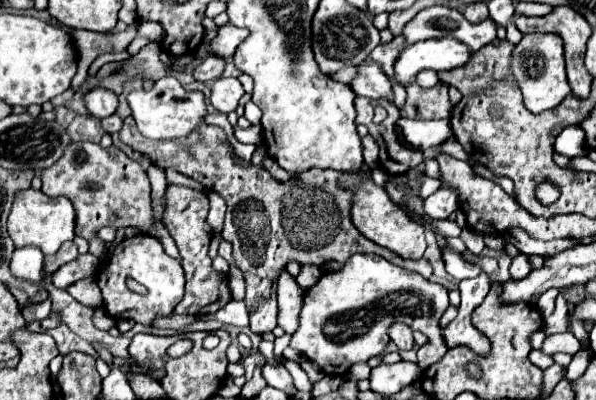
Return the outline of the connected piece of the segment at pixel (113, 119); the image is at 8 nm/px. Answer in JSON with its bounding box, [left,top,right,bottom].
[102,114,122,134]

